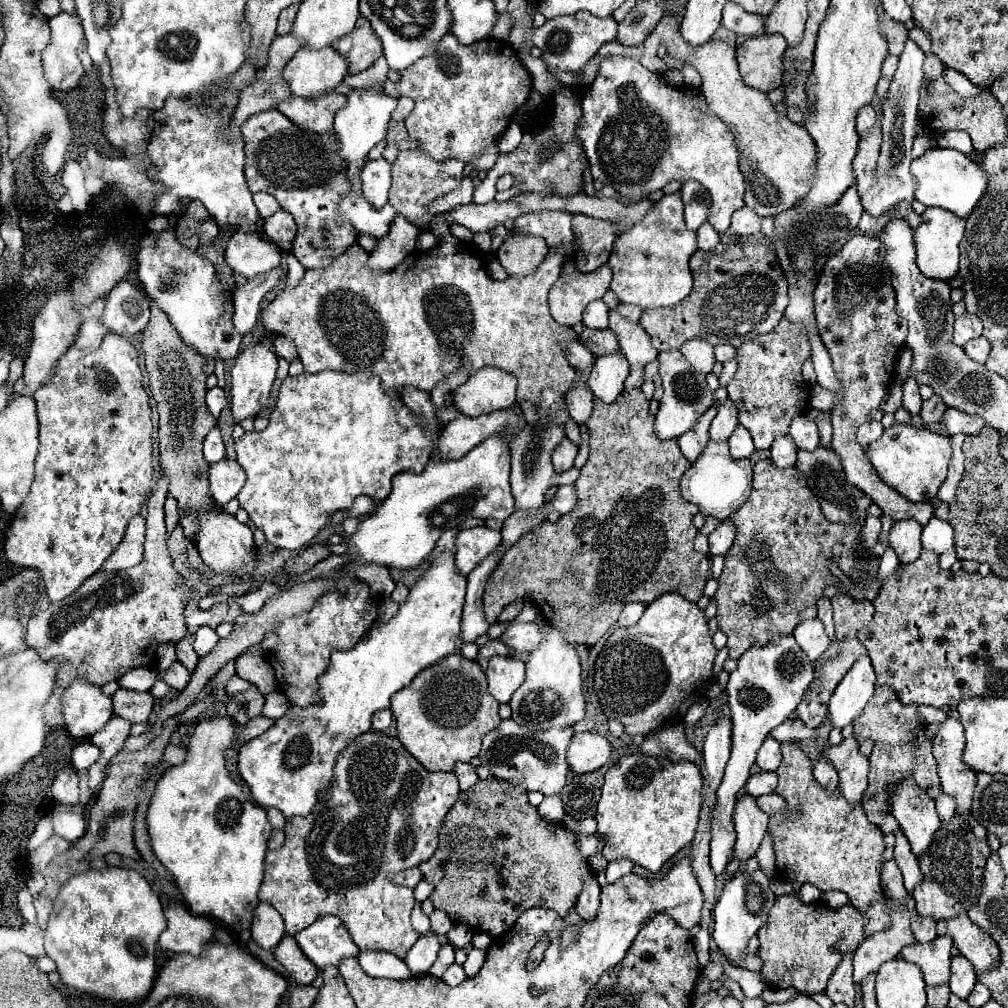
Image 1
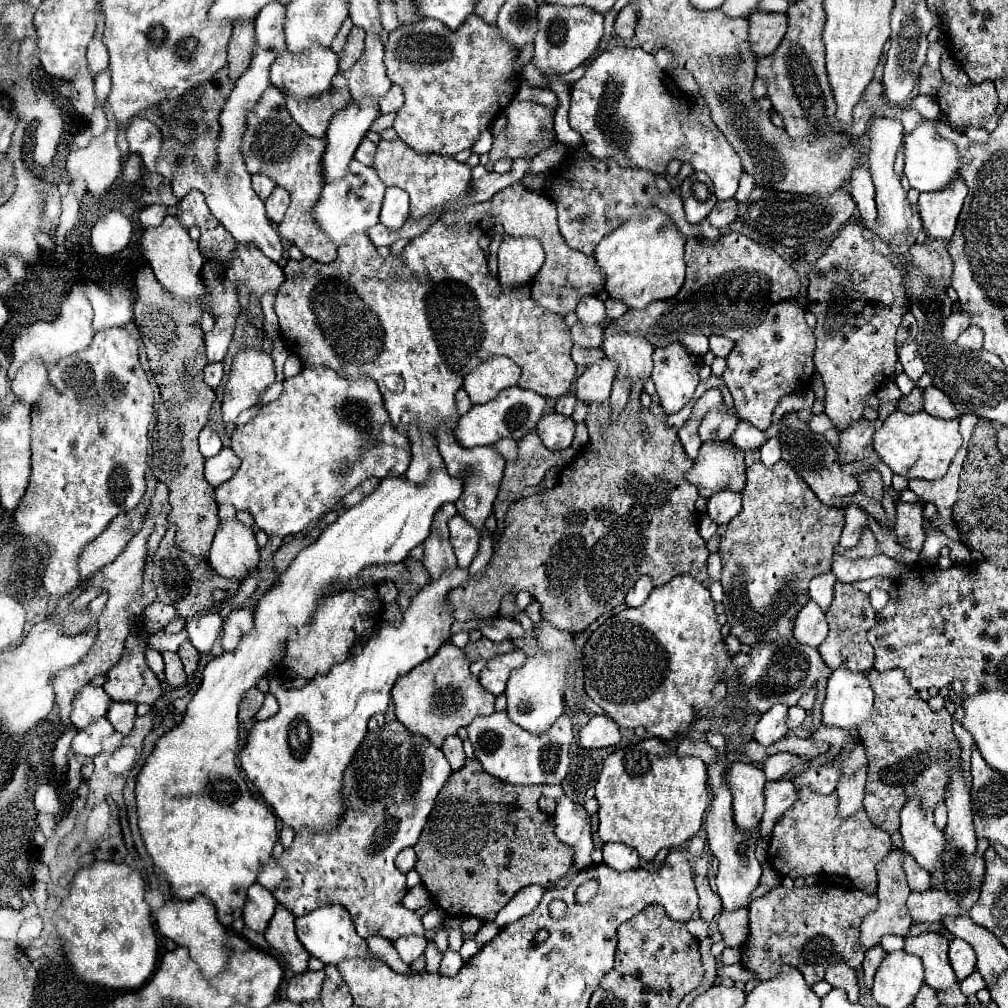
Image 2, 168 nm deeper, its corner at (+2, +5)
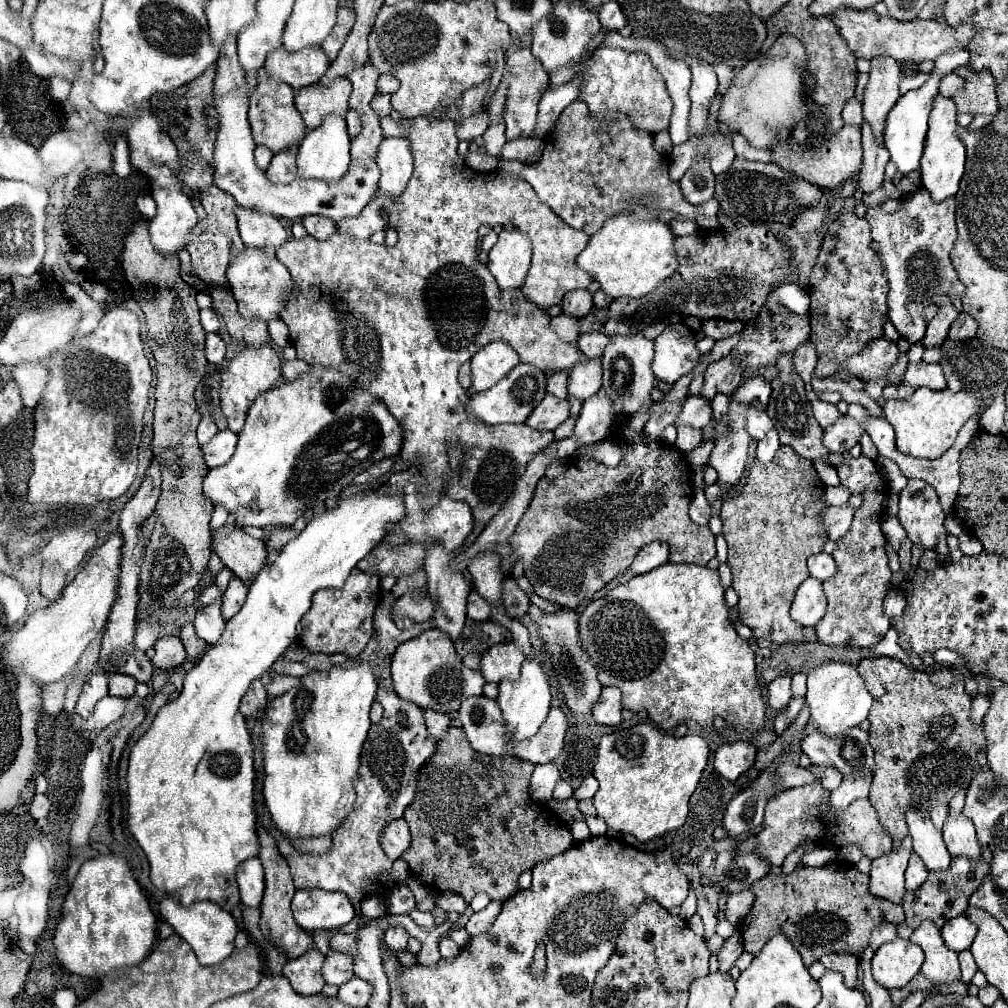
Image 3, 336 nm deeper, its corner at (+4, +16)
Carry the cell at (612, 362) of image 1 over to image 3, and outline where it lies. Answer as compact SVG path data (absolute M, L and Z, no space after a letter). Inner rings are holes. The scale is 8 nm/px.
M587 358L573 366L567 380L567 394L585 402L601 388L601 358Z

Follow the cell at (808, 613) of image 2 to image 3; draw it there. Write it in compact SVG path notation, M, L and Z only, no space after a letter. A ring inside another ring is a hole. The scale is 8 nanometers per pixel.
M809 576L795 594L791 604L791 618L803 626L815 626L819 618L823 618L827 608L827 598L823 594L821 582Z

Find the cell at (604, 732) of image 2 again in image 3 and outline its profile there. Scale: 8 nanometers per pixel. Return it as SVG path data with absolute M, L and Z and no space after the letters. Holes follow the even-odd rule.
M615 686L603 688L603 696L599 698L599 704L593 708L593 720L597 724L615 726L621 722L621 690Z

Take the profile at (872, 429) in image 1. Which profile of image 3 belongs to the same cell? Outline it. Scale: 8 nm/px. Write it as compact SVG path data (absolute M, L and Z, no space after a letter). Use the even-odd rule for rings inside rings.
M851 416L839 418L823 432L823 444L829 452L849 452L861 438L863 426Z

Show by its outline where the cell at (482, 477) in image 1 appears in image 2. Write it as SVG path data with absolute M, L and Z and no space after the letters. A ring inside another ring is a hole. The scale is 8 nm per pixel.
M441 465L433 469L425 483L411 483L407 477L385 477L379 487L365 497L359 505L347 509L333 525L329 525L321 537L305 547L289 569L281 575L281 581L275 583L259 601L255 609L255 629L241 639L235 653L223 653L207 663L203 671L201 685L193 699L187 705L187 713L181 725L173 727L165 733L155 751L149 755L145 767L137 777L137 813L139 813L139 829L145 841L145 847L153 859L153 863L161 869L163 877L171 885L171 891L177 899L193 899L195 895L205 895L213 901L217 909L217 917L223 927L231 927L235 919L243 915L243 905L247 901L247 889L255 883L261 859L271 857L271 849L277 841L277 819L271 809L253 799L245 779L239 775L237 767L237 745L239 745L239 721L237 721L237 705L241 695L255 687L255 681L265 673L275 669L285 651L285 641L289 629L297 629L303 625L323 597L323 589L335 581L345 581L355 577L361 569L381 563L401 563L405 557L421 545L429 533L435 513L445 503L455 503L463 493L463 473L451 477Z

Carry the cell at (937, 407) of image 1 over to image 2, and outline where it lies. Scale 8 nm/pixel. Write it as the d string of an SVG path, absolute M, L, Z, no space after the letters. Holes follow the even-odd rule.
M915 387L911 391L911 395L907 395L907 397L903 397L899 401L897 409L903 411L903 413L919 413L919 411L923 411L923 391L919 387Z

